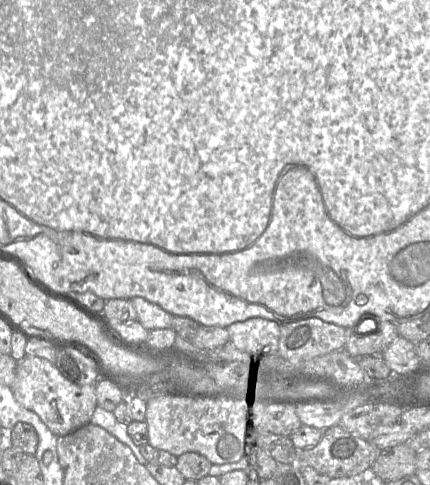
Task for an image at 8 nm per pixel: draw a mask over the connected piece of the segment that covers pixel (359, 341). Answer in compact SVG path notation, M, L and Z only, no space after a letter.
M382 321L377 324L377 331L363 334L356 331L357 323L346 328L346 342L344 350L353 358L362 356L380 355L386 347L399 335L397 324Z

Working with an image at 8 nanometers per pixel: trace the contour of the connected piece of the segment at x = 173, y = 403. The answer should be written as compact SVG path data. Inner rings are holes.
M148 396L146 423L148 444L179 457L186 452L196 452L212 464L239 461L245 454L244 430L249 425L249 401L220 398L190 399L172 396Z

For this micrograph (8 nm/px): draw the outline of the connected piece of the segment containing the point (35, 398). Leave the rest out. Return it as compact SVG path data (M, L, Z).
M25 356L17 362L11 386L15 399L36 413L56 436L68 435L90 423L97 407L95 384L78 386L65 378L55 364L37 356Z

